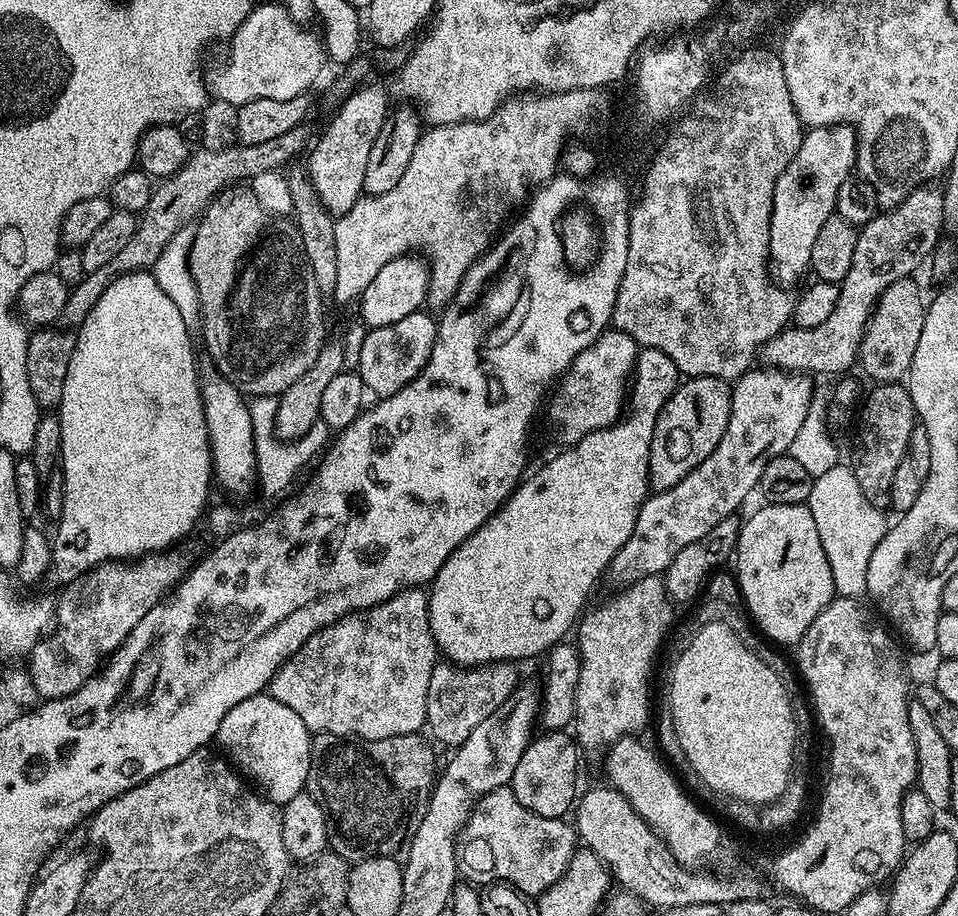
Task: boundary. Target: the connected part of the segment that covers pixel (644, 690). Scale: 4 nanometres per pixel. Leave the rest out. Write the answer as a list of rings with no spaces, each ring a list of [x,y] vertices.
[[[643,576],[638,582],[619,589],[617,596],[600,604],[592,613],[579,621],[580,640],[580,677],[576,695],[576,718],[574,721],[574,739],[581,751],[592,756],[607,753],[614,741],[621,736],[636,736],[648,724],[648,679],[652,676],[652,663],[656,660],[656,651],[672,624],[673,601],[668,598],[668,589],[664,587],[660,576]]]

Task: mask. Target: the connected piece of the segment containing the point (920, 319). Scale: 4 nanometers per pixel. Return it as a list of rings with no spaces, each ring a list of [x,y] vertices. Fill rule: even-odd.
[[[913,277],[898,279],[888,286],[872,312],[868,328],[864,332],[858,357],[860,366],[877,383],[897,383],[901,381],[913,364],[914,353],[922,334],[927,312],[926,298]]]

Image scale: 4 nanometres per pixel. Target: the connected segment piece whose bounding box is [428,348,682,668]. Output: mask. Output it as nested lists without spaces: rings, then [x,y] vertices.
[[[640,348],[622,419],[609,428],[586,434],[586,438],[546,461],[478,531],[446,558],[430,585],[428,613],[436,647],[452,664],[475,668],[500,661],[519,662],[539,652],[547,653],[567,637],[564,635],[571,628],[573,631],[585,611],[584,603],[596,579],[609,571],[614,554],[634,534],[640,505],[650,495],[648,476],[654,426],[662,406],[666,406],[681,382],[682,374],[662,350]]]

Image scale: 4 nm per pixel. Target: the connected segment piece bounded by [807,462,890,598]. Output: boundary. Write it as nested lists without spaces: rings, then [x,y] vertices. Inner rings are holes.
[[[838,462],[830,470],[826,470],[826,474],[813,479],[807,506],[810,514],[814,514],[814,526],[818,526],[818,538],[822,538],[822,550],[826,550],[826,562],[830,562],[830,574],[836,587],[835,595],[863,597],[868,590],[866,570],[870,566],[870,554],[874,554],[878,542],[882,542],[890,527],[889,521],[884,521],[885,513],[876,508],[874,502],[866,498],[866,494],[862,494],[862,486],[858,486],[854,470],[844,462]]]

